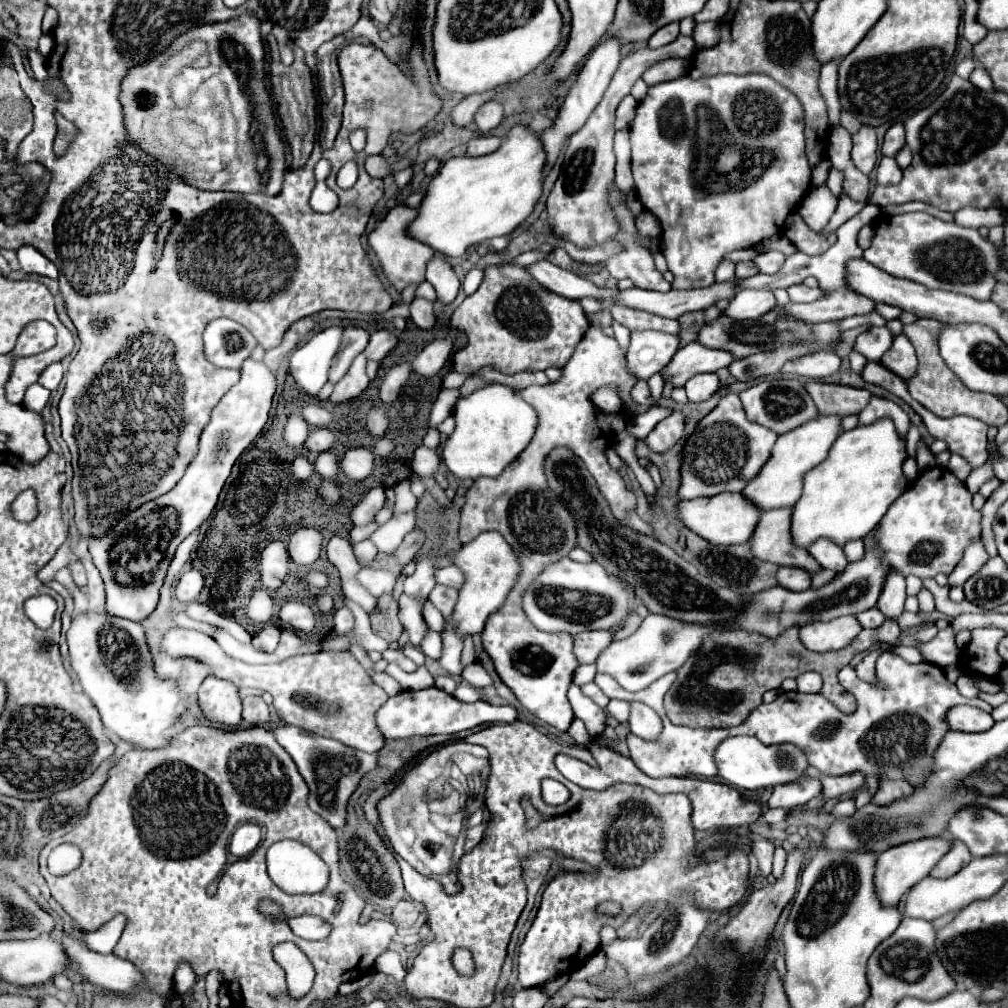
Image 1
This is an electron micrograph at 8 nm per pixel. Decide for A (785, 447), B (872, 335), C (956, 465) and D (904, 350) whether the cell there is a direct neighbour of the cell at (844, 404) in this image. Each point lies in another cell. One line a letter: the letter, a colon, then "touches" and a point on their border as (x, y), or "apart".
A: touches (830, 414)
B: apart
C: apart
D: apart

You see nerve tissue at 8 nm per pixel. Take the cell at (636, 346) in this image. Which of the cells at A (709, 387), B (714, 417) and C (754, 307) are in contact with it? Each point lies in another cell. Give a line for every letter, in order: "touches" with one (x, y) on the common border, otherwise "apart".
A: apart
B: apart
C: apart

